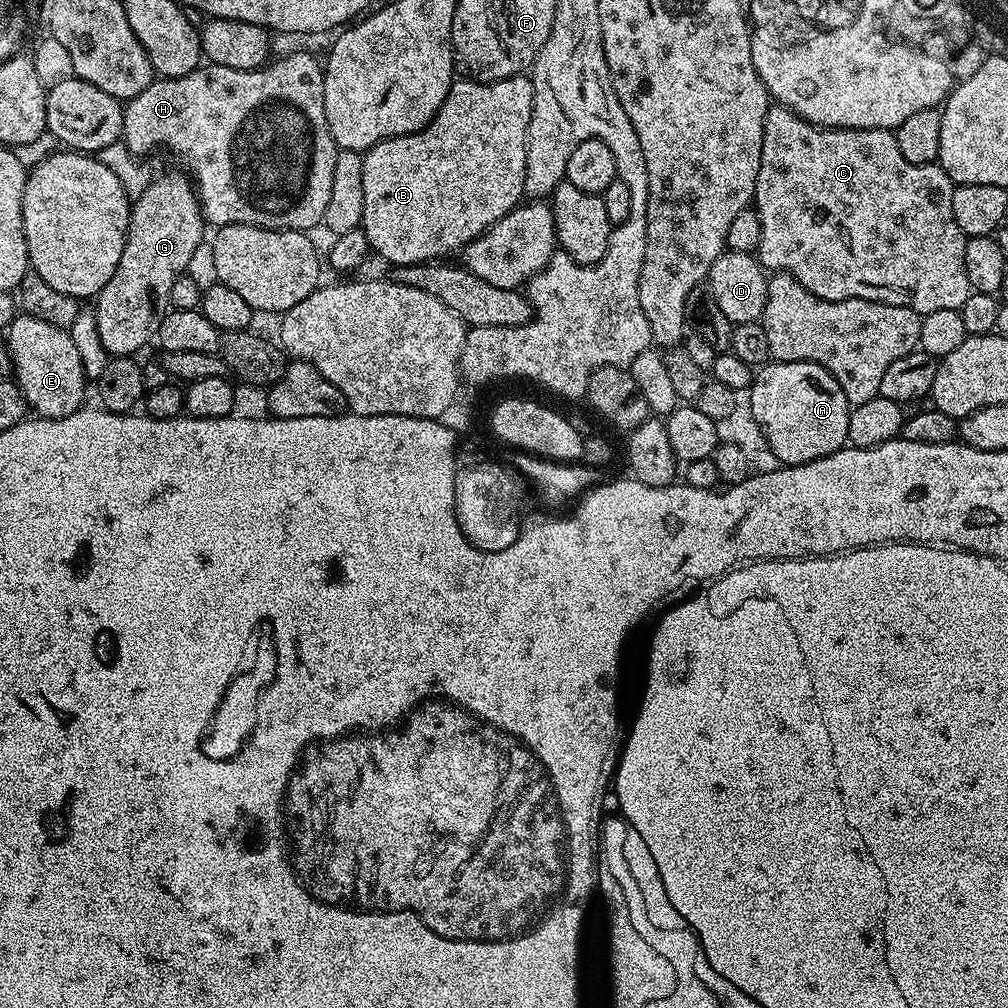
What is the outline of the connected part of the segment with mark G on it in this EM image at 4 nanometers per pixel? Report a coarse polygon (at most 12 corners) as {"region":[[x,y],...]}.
{"region":[[183,171],[135,197],[94,298],[109,357],[157,339],[206,221]]}

